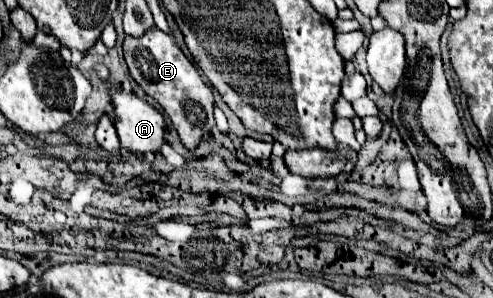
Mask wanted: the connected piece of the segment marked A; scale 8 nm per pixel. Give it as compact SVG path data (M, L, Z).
M113 90L115 106L115 128L121 146L133 154L159 154L165 144L165 118L151 104L125 94L125 90Z

